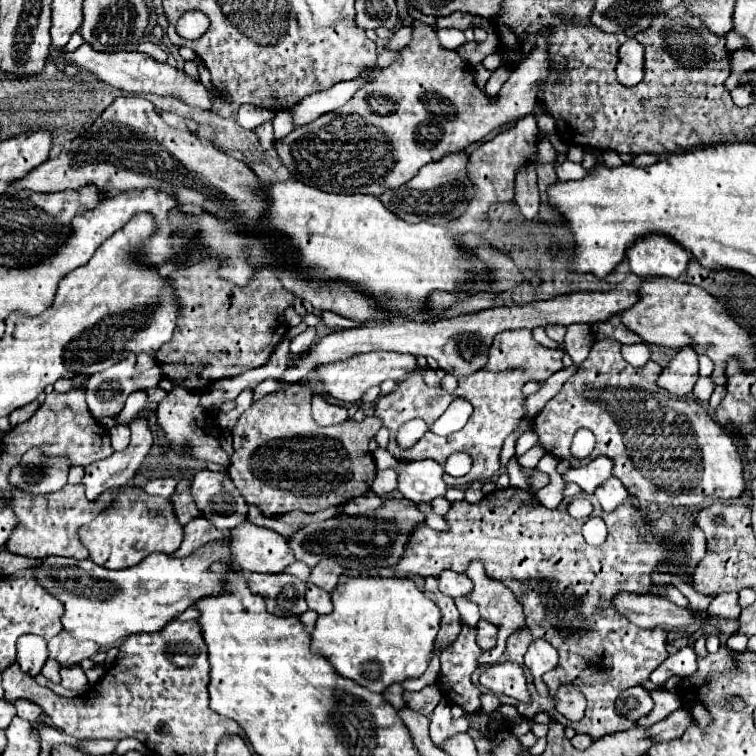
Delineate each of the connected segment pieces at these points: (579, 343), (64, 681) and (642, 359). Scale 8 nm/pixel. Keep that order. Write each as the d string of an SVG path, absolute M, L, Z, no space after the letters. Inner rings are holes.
M575 323L575 325L569 325L567 327L565 349L567 349L569 357L573 359L573 365L575 367L579 367L587 359L591 347L593 347L593 341L595 341L595 335L593 335L591 325Z
M69 665L61 669L61 685L67 689L77 689L83 691L87 687L87 677L85 671L79 665Z
M647 343L623 345L621 353L623 353L623 359L633 367L643 367L651 359L651 347Z

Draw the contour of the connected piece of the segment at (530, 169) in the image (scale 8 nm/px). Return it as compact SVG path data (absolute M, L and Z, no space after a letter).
M525 163L521 169L517 169L515 179L515 203L519 211L525 215L527 221L535 221L539 213L539 187L537 187L537 173L533 163Z

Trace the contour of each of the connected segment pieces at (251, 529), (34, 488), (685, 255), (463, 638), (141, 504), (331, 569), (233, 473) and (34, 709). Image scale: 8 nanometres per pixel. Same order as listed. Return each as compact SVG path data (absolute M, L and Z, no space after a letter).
M245 521L229 535L233 535L233 559L243 571L283 573L295 561L287 541L265 527Z
M29 449L9 473L9 485L25 493L55 493L67 483L71 461L67 457L47 457L41 449Z
M649 235L649 239L639 239L627 253L631 273L641 279L667 277L681 279L687 271L691 259L689 251L681 251L671 239L661 239L659 235Z
M461 619L459 637L441 653L441 673L437 679L439 691L449 703L463 707L465 713L481 709L481 691L471 683L471 673L477 669L481 649L475 643L475 627Z
M125 487L116 494L109 507L101 511L89 525L81 527L79 539L89 549L89 559L93 563L105 569L127 569L141 563L141 559L145 559L151 553L175 553L183 541L183 527L181 523L177 523L171 499L151 497L141 487Z
M325 559L325 561L321 561L317 567L313 567L309 581L315 583L317 587L321 587L321 589L325 589L325 591L331 593L331 591L335 589L335 585L337 585L339 575L343 575L343 571L345 571L345 569L343 569L337 561Z
M295 385L287 391L271 393L261 401L255 401L231 429L233 457L227 469L237 489L245 493L251 505L255 505L265 517L279 517L291 511L317 513L329 507L345 505L347 501L365 495L375 481L377 467L369 451L369 441L381 429L381 423L373 417L365 417L361 423L347 419L337 427L319 427L311 417L311 393L307 385Z
M17 699L13 705L17 709L17 715L21 719L25 719L25 721L31 721L31 723L37 723L39 717L41 717L41 713L43 713L39 705L35 705L31 701L25 701L25 699Z

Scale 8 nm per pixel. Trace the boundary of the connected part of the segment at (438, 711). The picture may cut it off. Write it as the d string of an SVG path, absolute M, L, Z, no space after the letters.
M445 699L435 707L435 711L429 719L431 719L429 729L431 729L431 741L433 743L443 743L449 735L453 735L457 731L467 731L467 727L469 727L467 725L469 721L465 717L453 719L451 705Z

